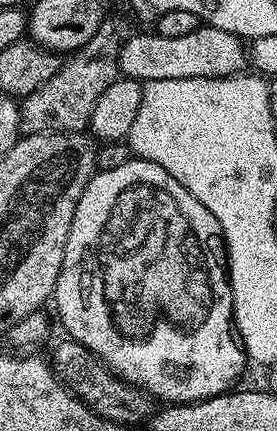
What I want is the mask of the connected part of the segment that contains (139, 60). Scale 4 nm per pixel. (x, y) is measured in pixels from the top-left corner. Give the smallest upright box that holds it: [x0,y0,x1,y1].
[118,24,246,84]

